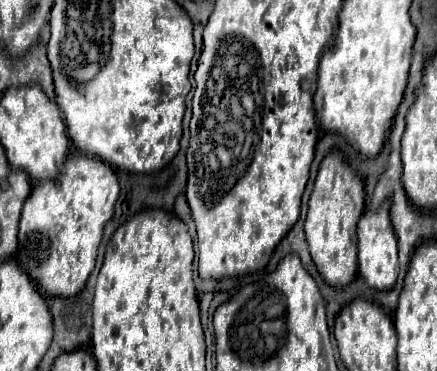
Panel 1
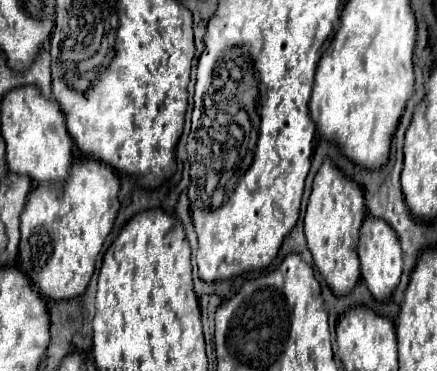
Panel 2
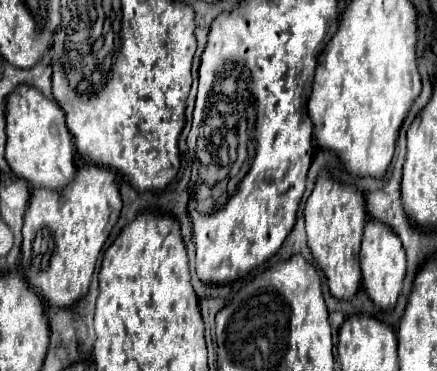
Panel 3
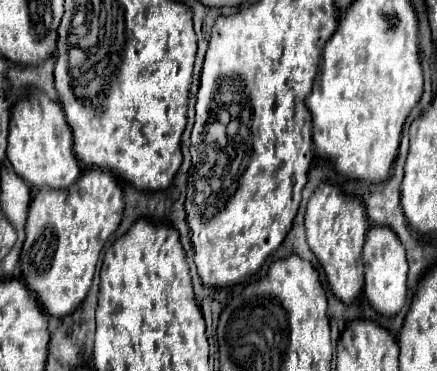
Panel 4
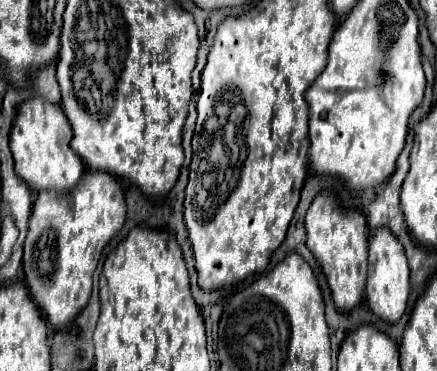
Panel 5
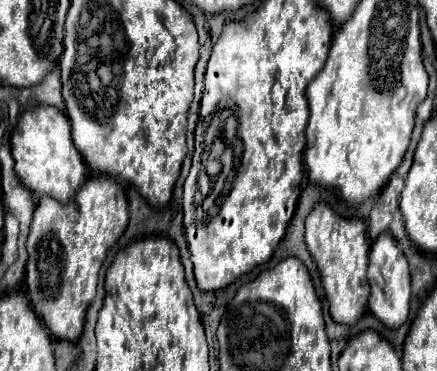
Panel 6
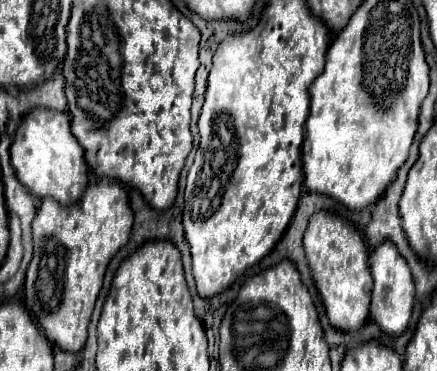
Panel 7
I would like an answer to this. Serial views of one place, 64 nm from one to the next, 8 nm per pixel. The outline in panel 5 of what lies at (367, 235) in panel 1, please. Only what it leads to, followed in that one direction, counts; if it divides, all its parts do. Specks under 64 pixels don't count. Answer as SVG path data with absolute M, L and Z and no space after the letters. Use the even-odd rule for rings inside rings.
M378 228L368 242L368 282L366 282L366 300L370 310L378 318L390 324L402 318L408 306L408 294L410 294L408 276L410 276L410 270L408 270L402 244L396 240L396 236L392 236L392 232L388 232L388 228Z

